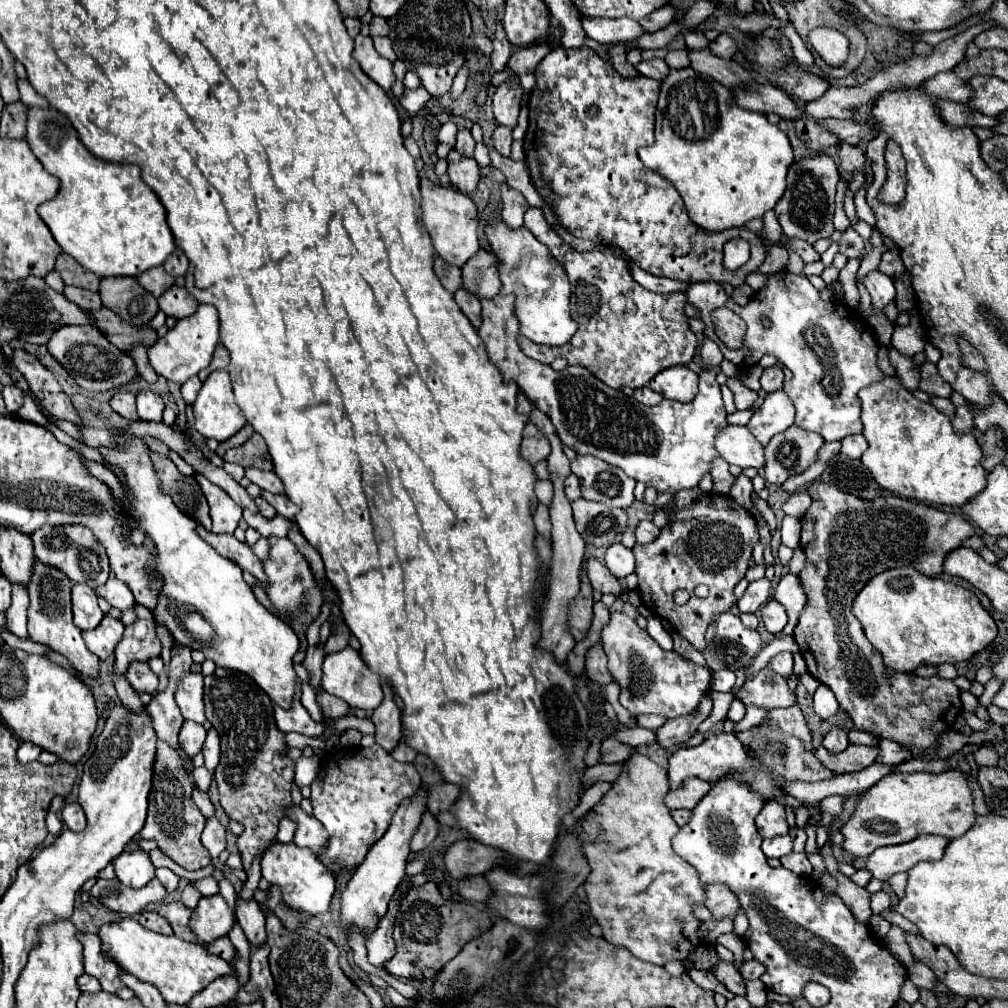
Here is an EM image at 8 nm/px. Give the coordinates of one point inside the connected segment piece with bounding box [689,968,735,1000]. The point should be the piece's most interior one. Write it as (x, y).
(704, 978)

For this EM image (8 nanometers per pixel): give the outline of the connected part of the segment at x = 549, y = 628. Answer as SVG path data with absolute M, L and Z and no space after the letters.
M525 394L517 396L517 412L519 414L527 414L529 422L535 424L543 432L543 436L549 440L549 444L551 444L551 454L547 456L547 468L551 472L551 482L553 482L553 500L549 504L549 514L551 514L551 524L553 524L553 530L551 530L553 564L551 564L551 580L549 580L549 590L547 590L547 602L543 602L543 610L541 610L543 614L541 614L541 640L539 640L539 648L551 652L553 658L559 664L563 664L567 654L575 646L575 640L567 632L567 604L579 592L579 572L581 570L581 562L583 562L583 552L585 552L585 542L579 536L579 532L575 530L575 522L573 522L573 514L571 514L571 502L567 500L567 496L563 492L563 480L571 472L571 468L569 468L571 462L563 454L563 450L561 450L563 444L557 438L551 420L541 410L537 410L525 398Z

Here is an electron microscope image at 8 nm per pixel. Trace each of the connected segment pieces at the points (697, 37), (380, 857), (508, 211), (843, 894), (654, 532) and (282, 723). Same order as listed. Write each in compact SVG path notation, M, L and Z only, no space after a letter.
M687 32L683 34L683 38L685 38L685 46L691 50L707 48L707 38L703 36L703 32Z
M427 788L417 790L415 796L407 798L395 812L395 818L391 820L389 830L375 842L375 846L369 850L365 862L355 870L353 878L347 884L347 890L341 896L341 922L343 930L347 932L351 924L357 924L361 932L375 928L379 916L387 912L387 904L393 898L397 886L401 884L405 876L407 856L411 852L409 842L413 834L417 832L421 824L421 814L427 810Z
M503 184L501 186L501 200L503 200L501 216L503 216L505 224L511 228L521 228L523 226L523 214L529 208L525 196L521 192L509 188L507 184Z
M821 856L823 862L825 862L825 868L827 872L831 874L831 878L837 880L837 890L835 894L839 894L839 898L845 902L845 906L855 914L855 918L859 922L869 922L871 918L871 908L869 908L869 892L857 884L851 882L851 878L843 876L839 870L837 870L837 862L831 858L831 856Z
M641 520L635 528L635 540L637 544L649 544L659 536L659 528L651 520Z
M297 678L295 702L289 710L283 710L279 706L275 706L275 722L279 726L281 732L299 732L305 736L321 736L325 732L325 722L315 722L309 712L301 706L299 696L301 692L301 680Z

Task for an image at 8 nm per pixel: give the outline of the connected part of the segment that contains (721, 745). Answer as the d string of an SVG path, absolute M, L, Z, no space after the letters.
M711 734L709 738L705 738L699 746L695 748L681 748L675 750L669 756L669 768L667 768L667 780L671 788L677 788L687 776L697 776L703 778L707 782L715 782L719 776L727 774L729 770L735 768L743 768L743 770L757 771L761 769L761 763L751 758L746 752L745 748L741 746L741 742L735 738L735 734Z

